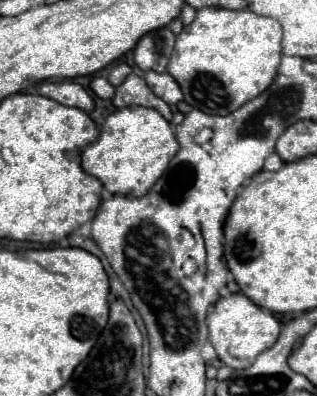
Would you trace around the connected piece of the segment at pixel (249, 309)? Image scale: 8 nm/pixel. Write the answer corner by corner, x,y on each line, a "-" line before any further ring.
242,292
218,298
206,316
206,326
210,344
214,346
218,358
230,368
248,368
262,350
276,342
280,334
280,322
274,318
274,314
246,298

